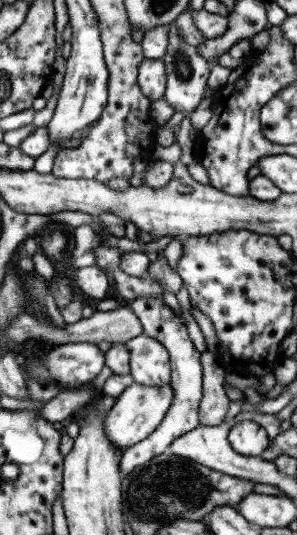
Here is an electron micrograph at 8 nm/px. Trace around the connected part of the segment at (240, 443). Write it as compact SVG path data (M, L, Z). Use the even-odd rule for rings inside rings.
M249 420L232 422L226 440L233 452L248 457L259 456L269 443L265 430Z

